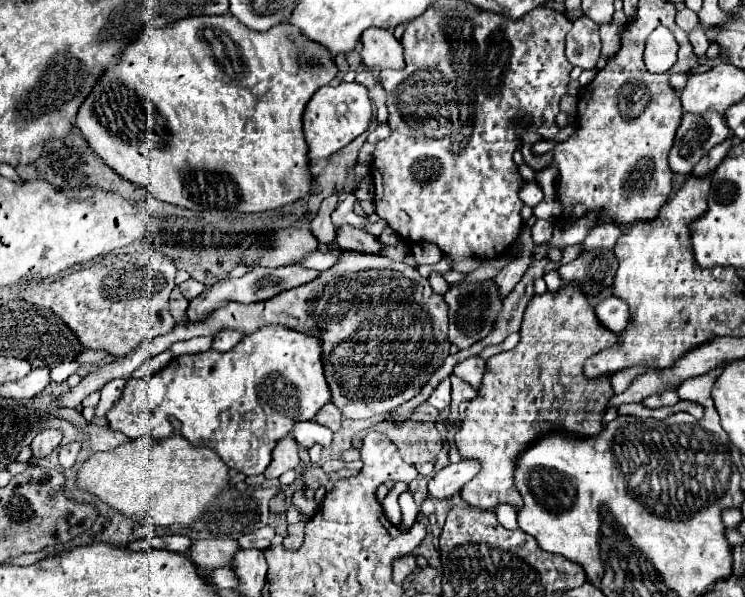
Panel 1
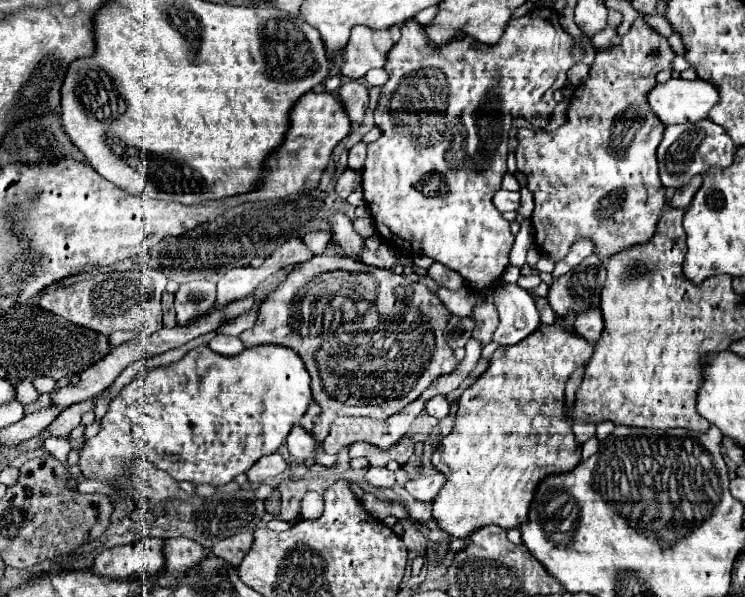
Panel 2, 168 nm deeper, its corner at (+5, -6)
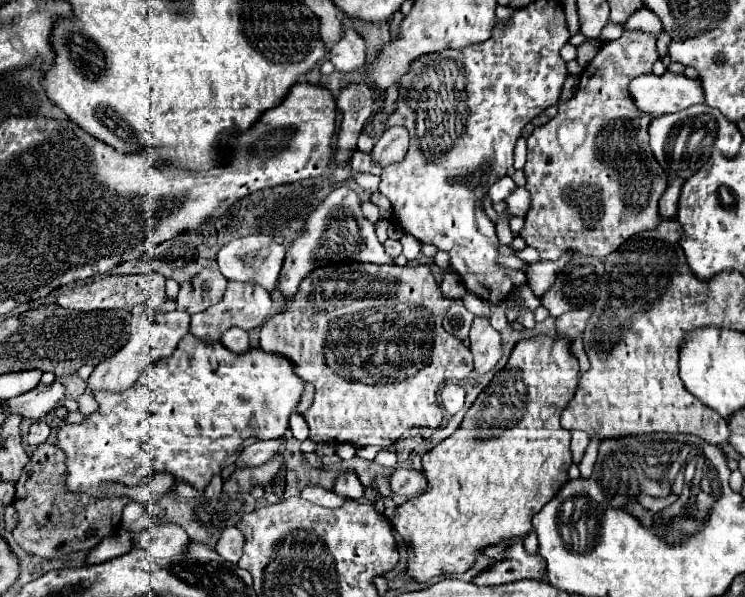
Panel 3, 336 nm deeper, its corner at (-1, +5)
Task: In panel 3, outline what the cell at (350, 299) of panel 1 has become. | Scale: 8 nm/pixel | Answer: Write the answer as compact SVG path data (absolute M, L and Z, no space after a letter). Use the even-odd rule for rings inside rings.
M332 263L320 269L314 269L302 283L300 289L292 301L292 305L270 317L260 331L260 347L268 353L280 355L290 359L290 363L294 365L296 373L300 379L310 381L316 387L316 395L314 401L310 405L310 409L304 413L304 419L310 427L310 439L316 443L350 443L356 447L366 447L366 445L376 445L376 447L390 447L394 441L398 441L408 429L414 427L430 427L430 429L438 429L442 425L442 407L436 399L436 391L442 383L450 381L450 379L466 379L468 373L474 369L472 365L472 357L470 351L464 347L464 343L460 339L456 339L454 335L446 333L442 329L442 317L446 313L446 309L450 305L454 305L454 301L448 301L442 297L438 283L434 279L434 275L430 273L430 269L426 265L422 267L406 267L406 277L402 277L402 281L382 281L376 277L378 273L378 265L372 263Z

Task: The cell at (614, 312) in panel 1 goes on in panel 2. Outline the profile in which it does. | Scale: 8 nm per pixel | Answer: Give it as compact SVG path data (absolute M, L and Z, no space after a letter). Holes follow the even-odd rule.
M592 308L588 312L580 312L574 322L574 332L586 338L588 342L596 342L600 338L600 332L604 330L604 318L600 316L600 308Z

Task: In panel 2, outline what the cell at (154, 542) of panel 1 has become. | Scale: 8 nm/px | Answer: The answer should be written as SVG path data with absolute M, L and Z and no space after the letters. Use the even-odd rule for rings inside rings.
M144 538L134 544L116 546L100 552L92 570L110 578L126 578L134 574L158 574L164 566L164 540Z

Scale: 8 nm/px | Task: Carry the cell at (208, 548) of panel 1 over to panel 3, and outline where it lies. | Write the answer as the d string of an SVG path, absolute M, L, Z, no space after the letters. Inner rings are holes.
M174 523L152 525L134 537L134 543L138 547L144 547L146 551L158 557L174 557L184 553L188 547L188 541L190 539L186 531Z

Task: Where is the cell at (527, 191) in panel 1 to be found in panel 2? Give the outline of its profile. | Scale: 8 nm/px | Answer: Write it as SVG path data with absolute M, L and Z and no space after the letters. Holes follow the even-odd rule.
M498 190L494 194L494 206L500 212L518 212L520 208L520 192L508 192L508 190Z

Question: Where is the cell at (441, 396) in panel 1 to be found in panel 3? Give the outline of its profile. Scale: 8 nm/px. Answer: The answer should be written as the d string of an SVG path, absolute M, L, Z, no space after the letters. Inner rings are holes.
M456 383L446 385L444 391L442 391L442 395L440 395L444 409L446 409L450 415L458 413L458 411L464 407L464 395L466 395L466 389L464 389L462 385L456 385Z

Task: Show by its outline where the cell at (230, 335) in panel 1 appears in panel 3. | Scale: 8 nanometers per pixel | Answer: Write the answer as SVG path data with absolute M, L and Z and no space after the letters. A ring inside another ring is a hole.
M230 327L224 335L222 335L222 345L234 353L246 353L250 349L248 343L248 333L244 329L238 327Z

